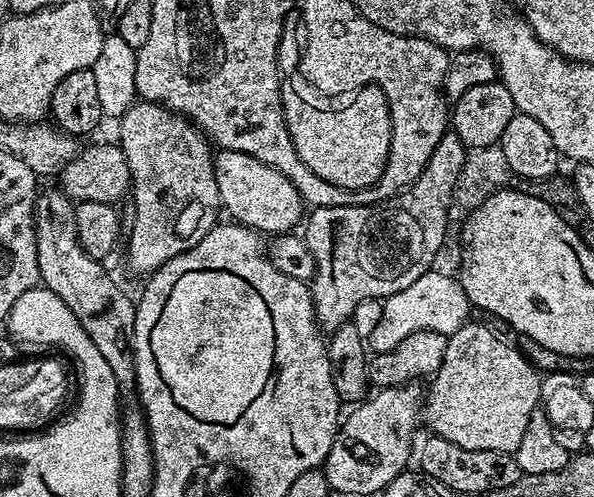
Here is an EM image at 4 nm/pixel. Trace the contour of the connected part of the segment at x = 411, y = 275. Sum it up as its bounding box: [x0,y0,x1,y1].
[301,133,468,332]

